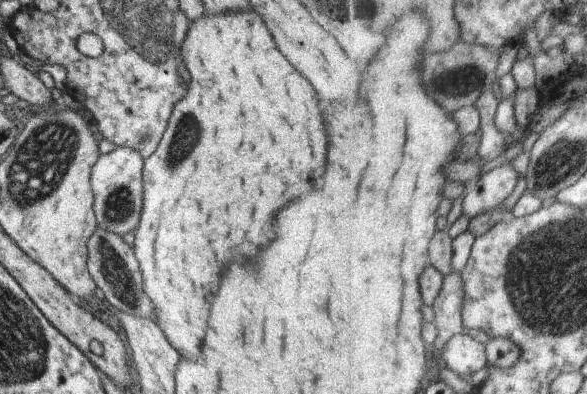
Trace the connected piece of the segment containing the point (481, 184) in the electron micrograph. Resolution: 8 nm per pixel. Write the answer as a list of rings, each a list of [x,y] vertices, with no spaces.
[[[510,164],[494,168],[483,174],[462,202],[462,213],[470,219],[496,209],[511,196],[521,179]]]

